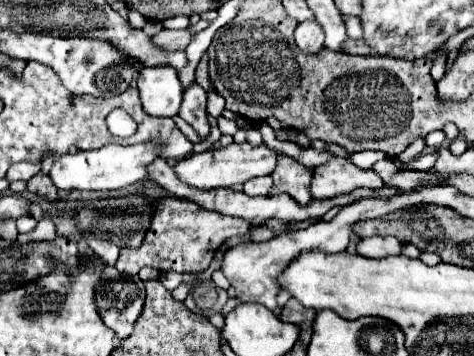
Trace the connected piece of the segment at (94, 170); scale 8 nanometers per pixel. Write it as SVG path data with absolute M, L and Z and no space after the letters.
M141 143L141 145L105 145L101 149L93 151L77 151L67 153L61 159L53 163L53 169L49 171L49 177L53 179L55 187L61 191L117 191L125 189L127 185L133 185L137 181L143 181L147 177L147 165L153 163L155 157L159 157L159 145L157 143Z

